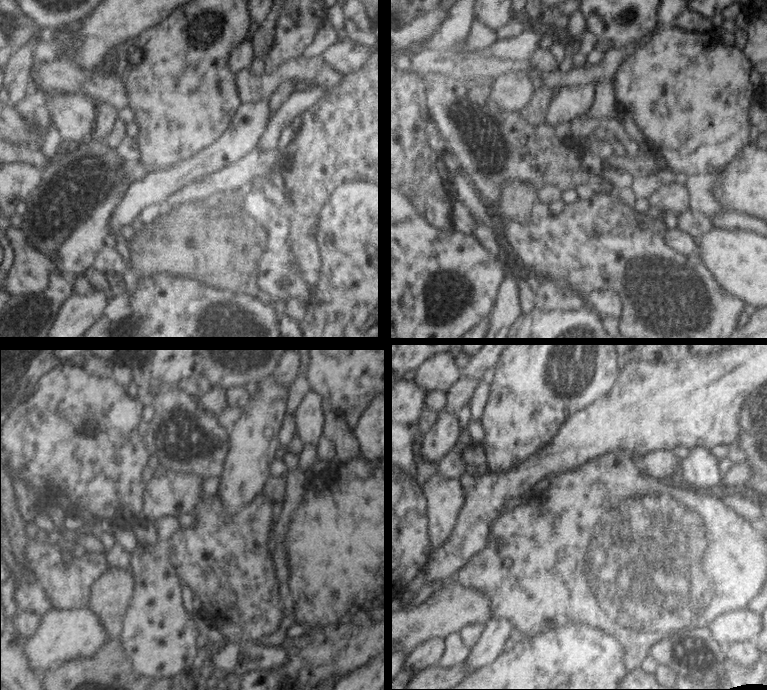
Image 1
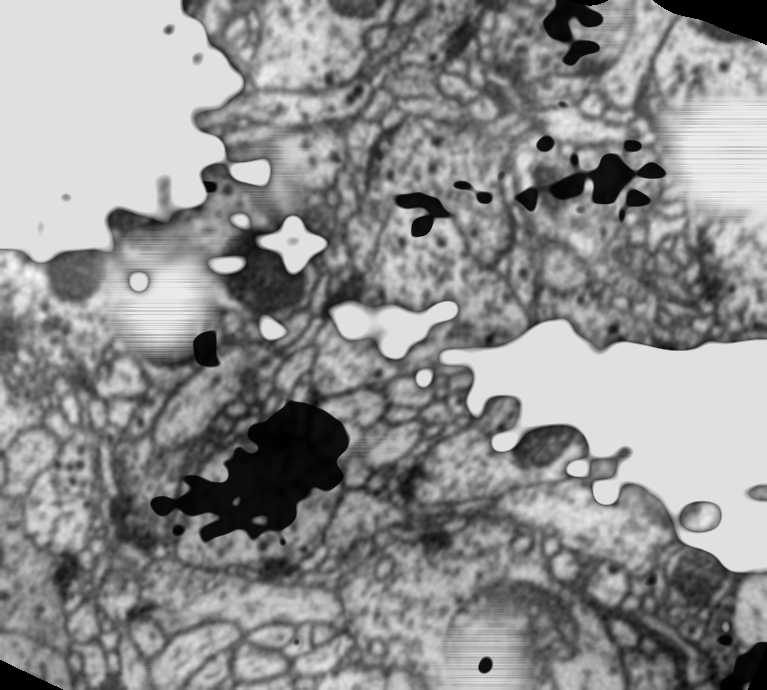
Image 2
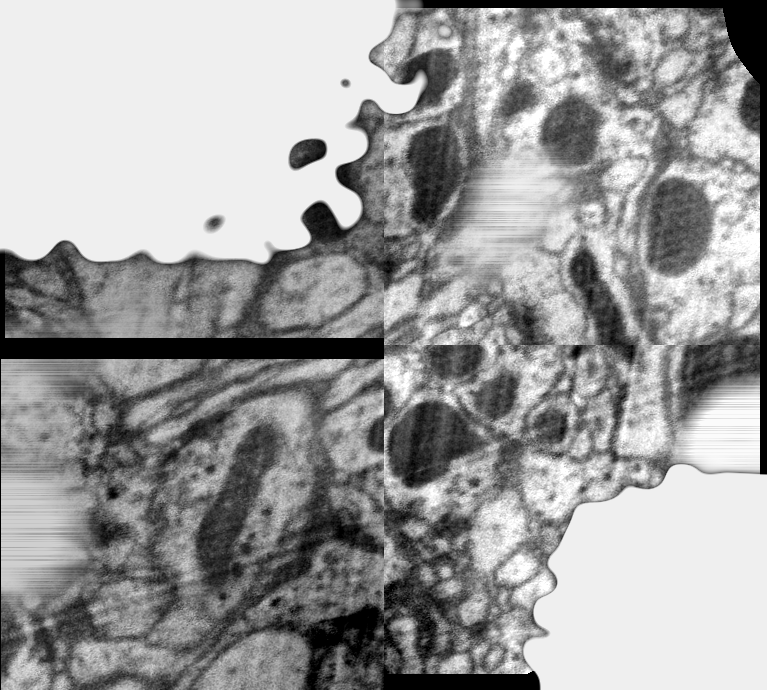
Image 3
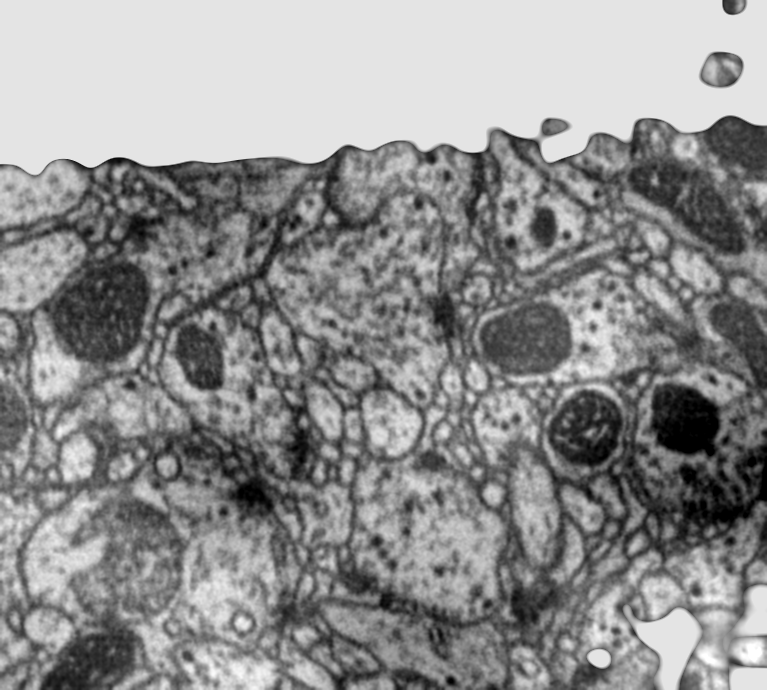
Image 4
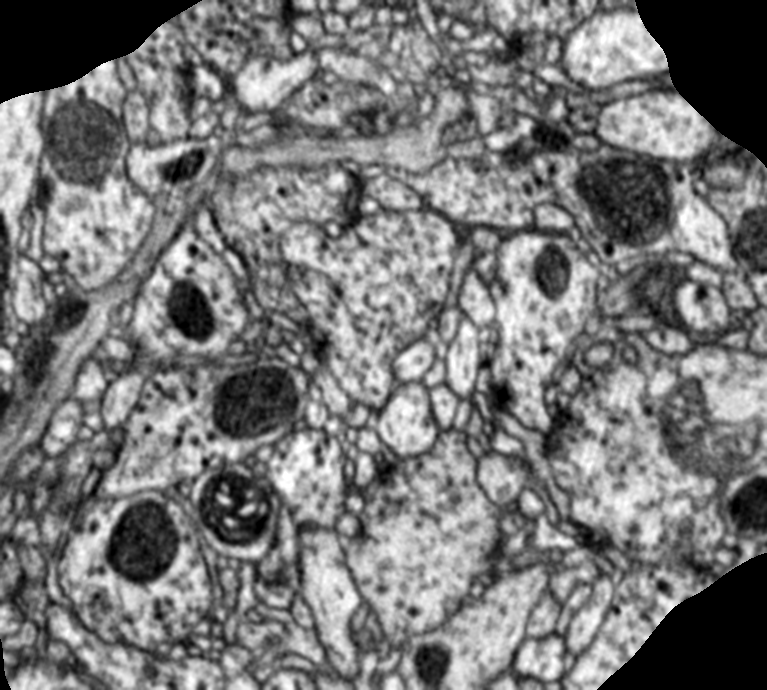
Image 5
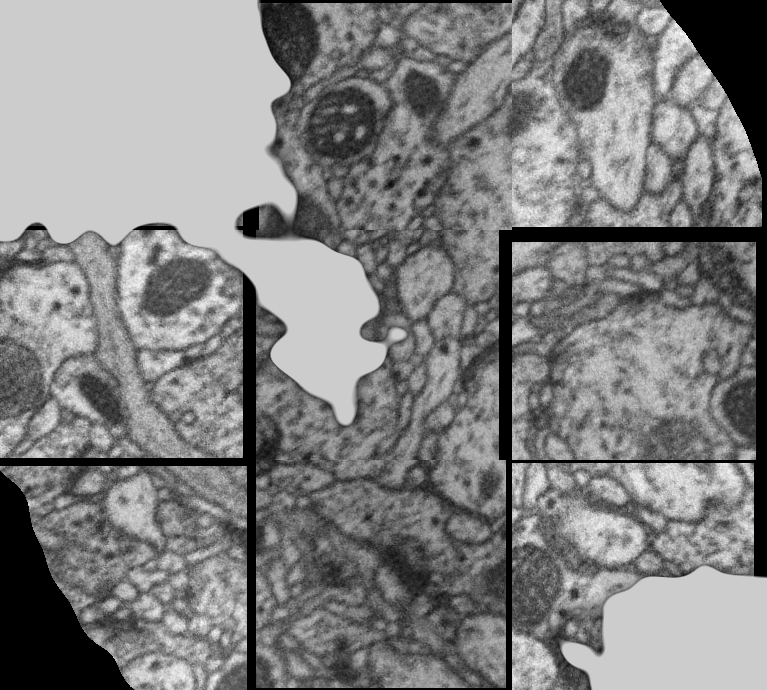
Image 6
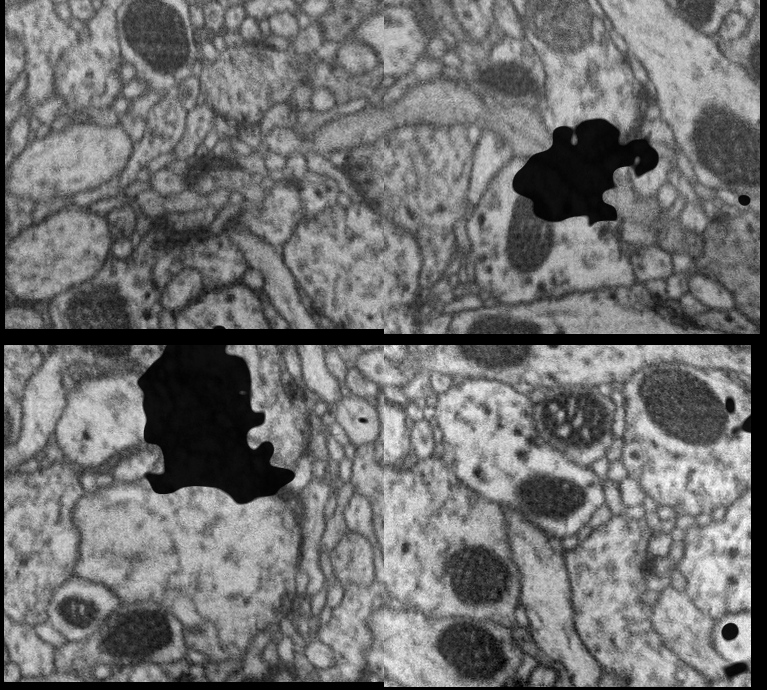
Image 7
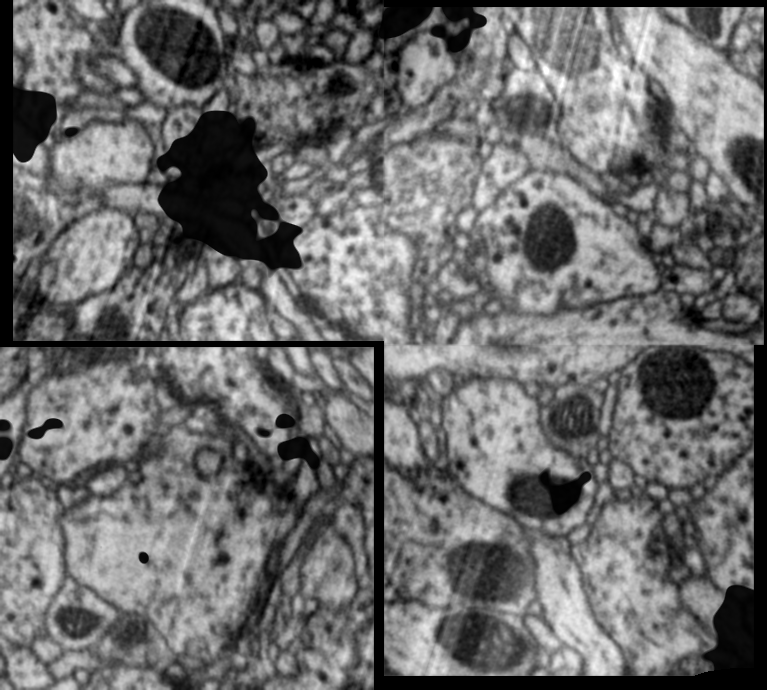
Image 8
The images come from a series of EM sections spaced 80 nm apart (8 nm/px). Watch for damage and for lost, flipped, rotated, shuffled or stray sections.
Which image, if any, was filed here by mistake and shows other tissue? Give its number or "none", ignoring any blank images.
3

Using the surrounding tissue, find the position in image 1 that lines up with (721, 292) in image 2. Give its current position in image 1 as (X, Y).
(664, 145)

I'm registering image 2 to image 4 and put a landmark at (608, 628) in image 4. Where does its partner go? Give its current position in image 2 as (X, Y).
(62, 507)

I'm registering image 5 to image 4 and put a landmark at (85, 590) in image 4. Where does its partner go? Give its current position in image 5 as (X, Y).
(759, 433)

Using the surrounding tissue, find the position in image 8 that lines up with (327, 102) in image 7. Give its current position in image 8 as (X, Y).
(357, 116)

